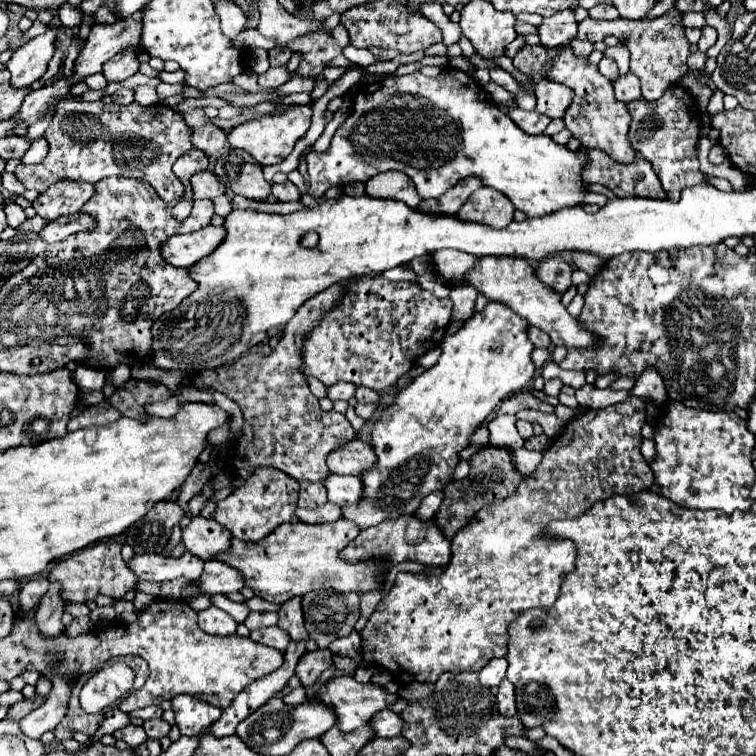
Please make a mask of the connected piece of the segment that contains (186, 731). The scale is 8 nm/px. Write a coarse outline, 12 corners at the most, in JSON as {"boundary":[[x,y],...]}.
{"boundary":[[193,697],[171,701],[181,735],[195,737],[219,719],[221,709]]}

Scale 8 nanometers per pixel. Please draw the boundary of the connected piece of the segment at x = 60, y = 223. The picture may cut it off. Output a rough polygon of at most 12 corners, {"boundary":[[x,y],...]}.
{"boundary":[[81,213],[47,223],[39,237],[57,243],[91,229],[93,219]]}

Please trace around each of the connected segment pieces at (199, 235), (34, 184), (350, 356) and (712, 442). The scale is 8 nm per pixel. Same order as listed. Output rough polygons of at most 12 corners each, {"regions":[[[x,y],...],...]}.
{"regions":[[[213,225],[161,243],[161,257],[189,267],[213,253],[225,233]],[[63,99],[15,177],[143,179],[173,203],[189,127],[165,105]],[[355,277],[303,373],[381,391],[441,345],[453,305]],[[669,401],[649,491],[749,511],[755,435],[733,411]]]}

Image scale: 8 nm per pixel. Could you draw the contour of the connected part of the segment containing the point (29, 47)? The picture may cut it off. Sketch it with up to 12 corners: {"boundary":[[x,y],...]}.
{"boundary":[[48,29],[7,63],[13,89],[31,87],[55,53]]}

